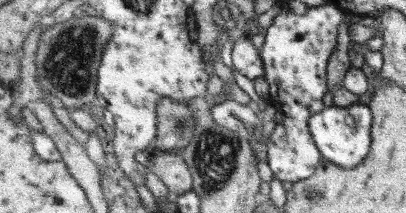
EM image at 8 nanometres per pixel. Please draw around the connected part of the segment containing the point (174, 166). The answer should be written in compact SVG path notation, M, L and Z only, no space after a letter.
M165 152L152 158L151 171L165 183L172 194L178 196L193 189L194 178L181 152Z

